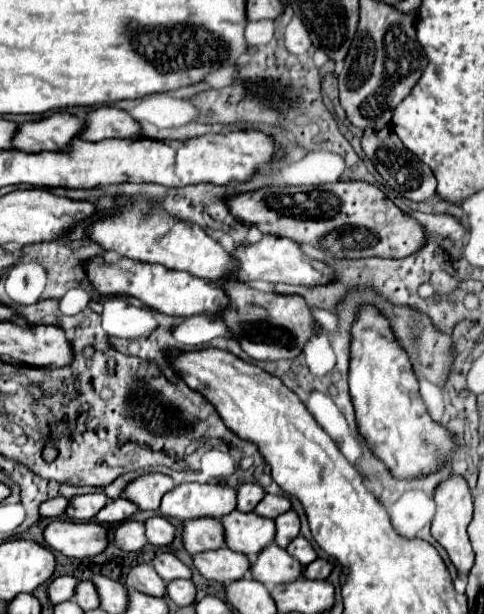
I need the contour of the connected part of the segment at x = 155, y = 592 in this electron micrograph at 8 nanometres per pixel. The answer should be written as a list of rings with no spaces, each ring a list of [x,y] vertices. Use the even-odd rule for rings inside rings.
[[[137,564],[127,574],[127,586],[149,594],[149,596],[165,596],[165,582],[161,576],[153,570],[151,564]]]

